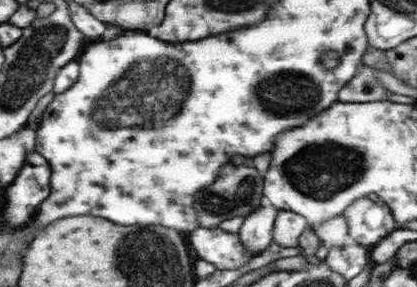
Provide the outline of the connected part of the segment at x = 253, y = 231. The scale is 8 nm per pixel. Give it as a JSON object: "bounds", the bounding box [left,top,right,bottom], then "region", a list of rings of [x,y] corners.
{"bounds":[239,201,279,255],"region":[[[265,201],[245,218],[239,236],[249,255],[264,252],[274,242],[273,231],[279,211],[271,202]]]}

